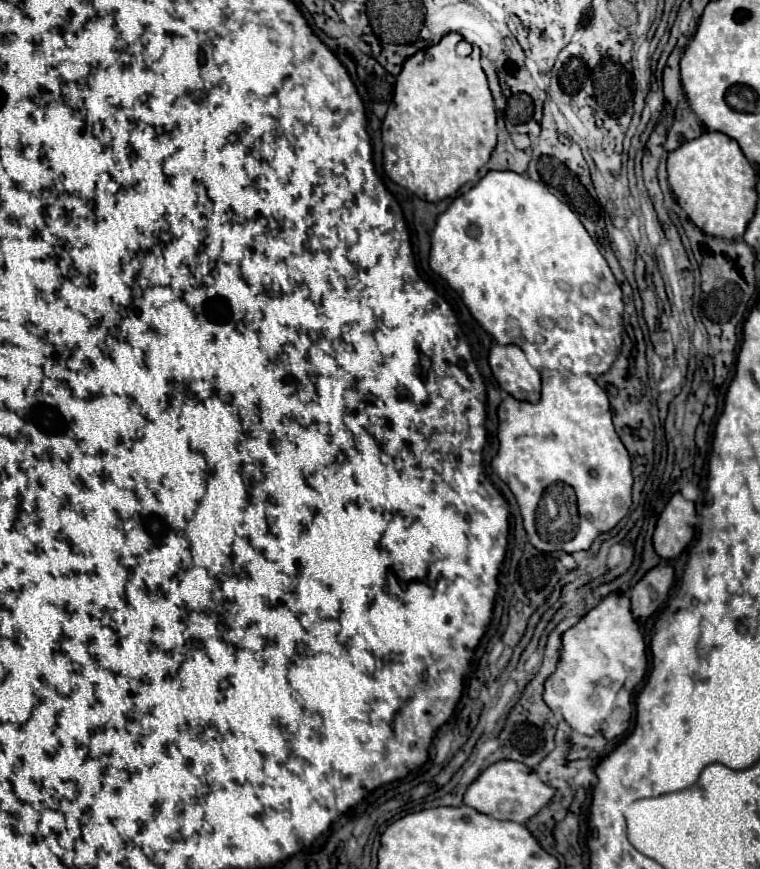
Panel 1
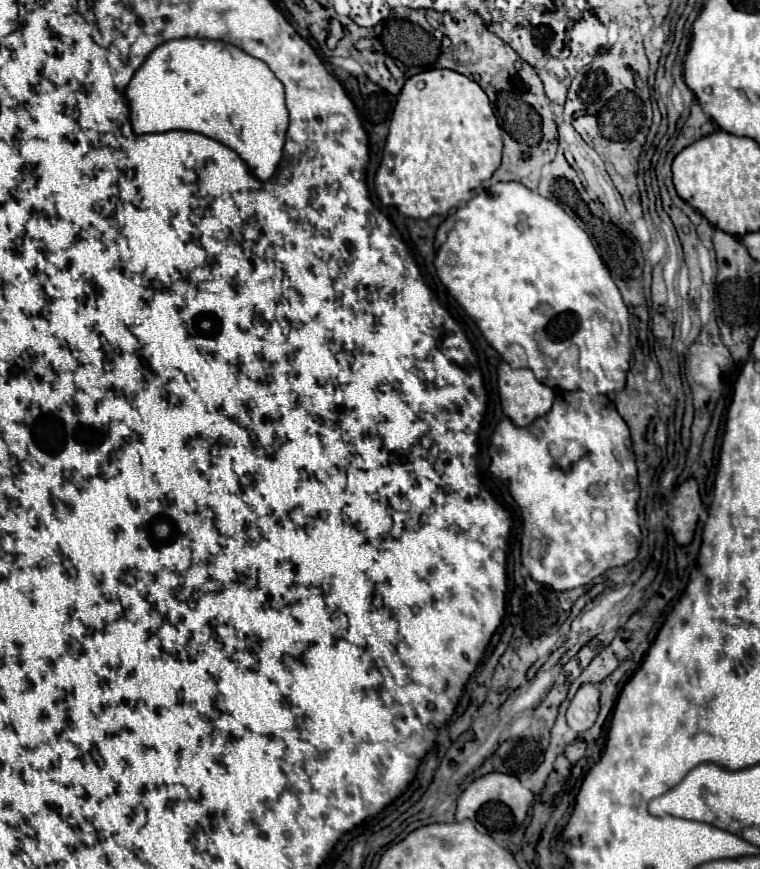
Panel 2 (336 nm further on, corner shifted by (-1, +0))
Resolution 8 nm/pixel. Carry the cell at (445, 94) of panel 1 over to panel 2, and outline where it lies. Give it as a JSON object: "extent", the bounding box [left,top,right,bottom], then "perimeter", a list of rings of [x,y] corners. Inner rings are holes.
{"extent":[375,68,503,218],"perimeter":[[[431,68],[431,70],[419,72],[419,74],[411,76],[411,78],[405,82],[405,86],[403,86],[403,90],[401,90],[401,94],[399,94],[399,98],[397,98],[393,110],[393,118],[391,118],[391,126],[389,126],[389,136],[387,136],[387,142],[385,142],[385,148],[383,148],[383,160],[381,160],[381,166],[379,166],[377,176],[375,176],[377,196],[381,198],[381,202],[383,202],[385,206],[395,206],[401,214],[411,216],[411,218],[429,218],[429,216],[433,216],[433,214],[445,216],[451,208],[461,206],[461,204],[463,204],[485,180],[489,180],[489,178],[493,176],[493,172],[499,168],[499,164],[501,164],[501,148],[503,148],[502,135],[503,129],[497,124],[497,118],[495,118],[495,114],[493,114],[491,102],[489,102],[487,94],[481,90],[481,86],[479,86],[475,80],[463,76],[463,74],[455,72],[455,70],[443,70],[443,68]]]}

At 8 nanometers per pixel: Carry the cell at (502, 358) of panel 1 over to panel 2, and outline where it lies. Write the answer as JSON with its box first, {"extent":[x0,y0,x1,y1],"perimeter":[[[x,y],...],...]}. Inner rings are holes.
{"extent":[497,362,553,426],"perimeter":[[[507,362],[499,364],[497,370],[497,384],[499,384],[499,396],[501,396],[501,408],[505,416],[509,416],[517,426],[529,426],[533,420],[545,416],[551,410],[553,404],[553,390],[539,380],[535,380],[535,374],[527,368],[511,368]]]}

